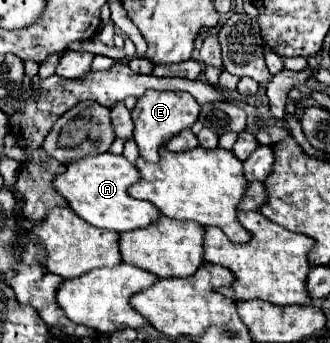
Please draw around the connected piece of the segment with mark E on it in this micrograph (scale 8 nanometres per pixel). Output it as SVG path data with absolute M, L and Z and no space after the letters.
M148 90L132 110L134 120L134 142L138 144L140 158L146 162L158 162L160 160L160 148L178 132L184 128L190 128L200 114L200 104L188 94L188 92L156 92Z

